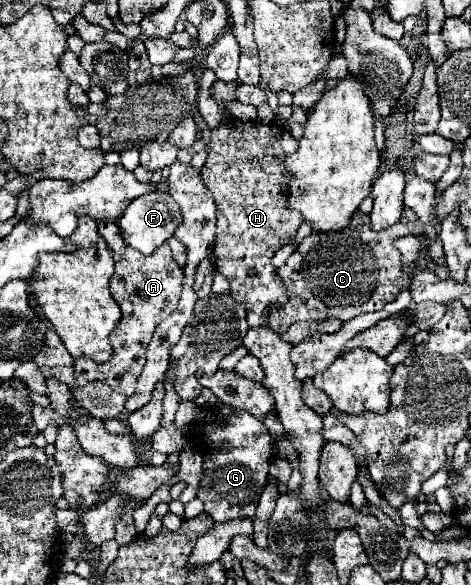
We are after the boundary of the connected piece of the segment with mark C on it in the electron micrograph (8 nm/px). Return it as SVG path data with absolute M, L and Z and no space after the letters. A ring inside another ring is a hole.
M357 210L351 224L341 234L335 230L303 238L287 262L277 268L277 274L289 288L289 302L283 308L273 308L269 326L283 334L295 322L315 322L327 318L347 322L359 314L381 310L387 302L395 300L401 288L411 284L411 276L405 272L407 266L401 264L401 252L393 246L393 242L405 234L409 234L409 228L403 222L377 232L371 228L369 214ZM353 222L359 224L353 226Z

